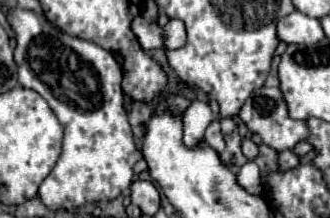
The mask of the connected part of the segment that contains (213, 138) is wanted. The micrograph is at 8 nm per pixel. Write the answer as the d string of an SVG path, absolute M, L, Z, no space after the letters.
M210 125L210 127L206 129L206 143L208 143L218 155L226 149L226 143L224 143L224 137L222 137L222 133L220 133L220 127Z

